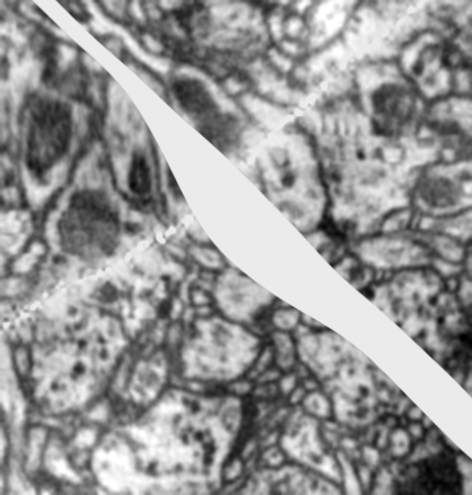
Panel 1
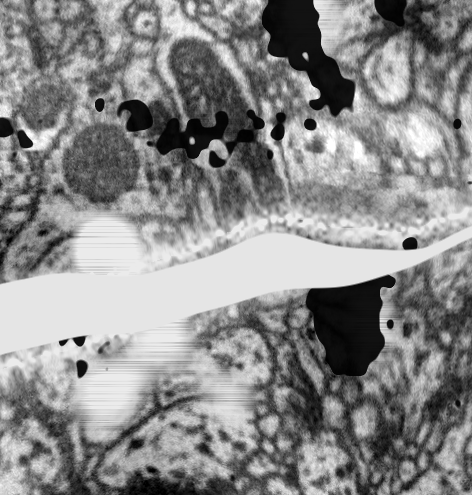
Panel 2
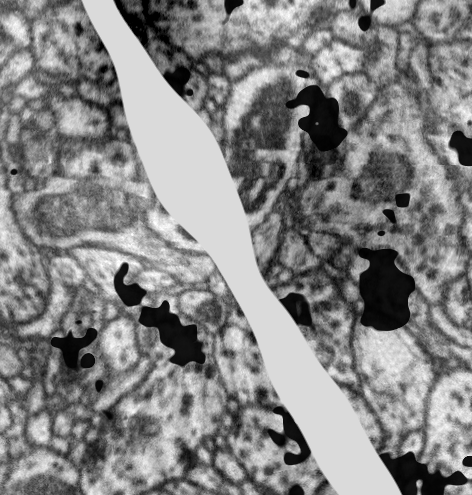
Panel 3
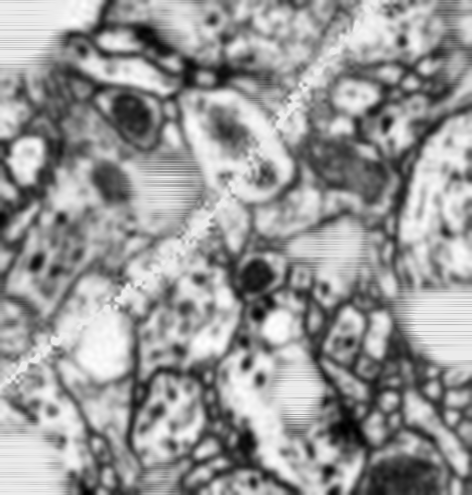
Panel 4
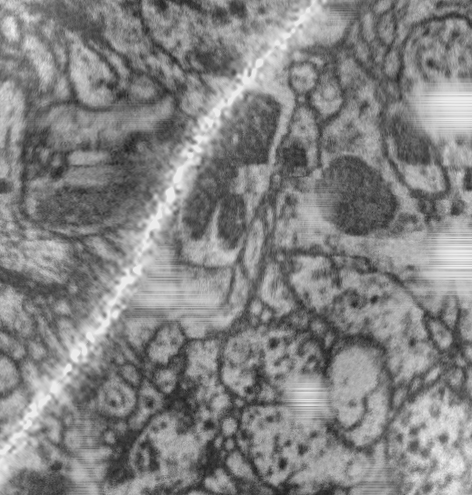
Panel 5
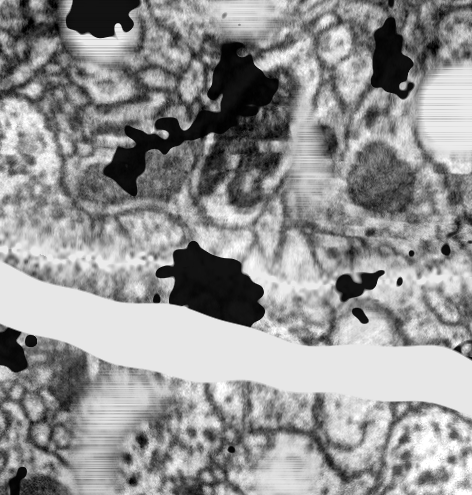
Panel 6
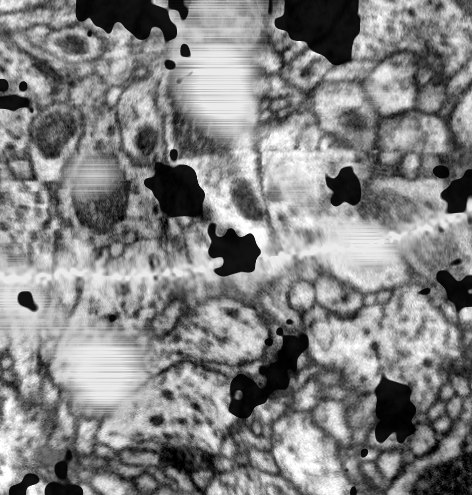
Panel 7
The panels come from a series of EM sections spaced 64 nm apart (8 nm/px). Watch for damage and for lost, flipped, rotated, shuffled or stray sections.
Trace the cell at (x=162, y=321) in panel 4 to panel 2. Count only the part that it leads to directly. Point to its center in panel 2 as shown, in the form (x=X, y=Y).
(x=222, y=366)

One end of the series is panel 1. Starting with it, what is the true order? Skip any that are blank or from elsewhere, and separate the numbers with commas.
1, 7, 2, 5, 6, 3, 4

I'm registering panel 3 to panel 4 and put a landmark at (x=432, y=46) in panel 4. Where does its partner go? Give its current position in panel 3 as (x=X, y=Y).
(x=37, y=64)

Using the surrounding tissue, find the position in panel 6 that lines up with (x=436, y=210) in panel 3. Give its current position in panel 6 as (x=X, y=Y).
(x=434, y=221)

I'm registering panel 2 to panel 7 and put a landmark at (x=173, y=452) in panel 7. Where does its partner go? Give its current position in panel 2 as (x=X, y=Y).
(x=176, y=491)

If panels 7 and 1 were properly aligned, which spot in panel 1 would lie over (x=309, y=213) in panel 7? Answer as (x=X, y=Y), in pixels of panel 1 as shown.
(x=361, y=193)

